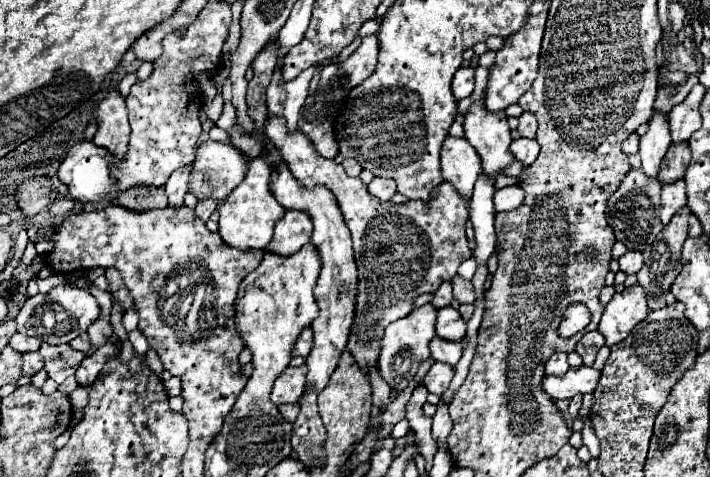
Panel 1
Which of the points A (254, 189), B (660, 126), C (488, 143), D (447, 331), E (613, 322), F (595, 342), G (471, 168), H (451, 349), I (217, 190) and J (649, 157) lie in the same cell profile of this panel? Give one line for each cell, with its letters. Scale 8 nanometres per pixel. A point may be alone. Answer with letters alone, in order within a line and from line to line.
A
B J
C
D
E
F
G
H
I

